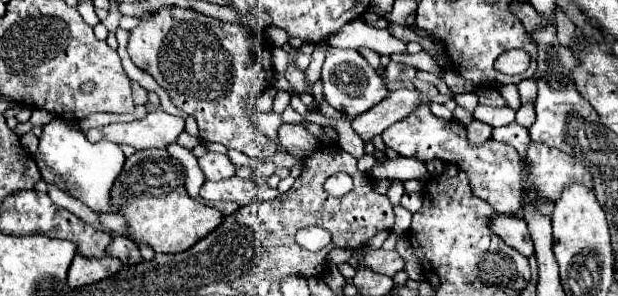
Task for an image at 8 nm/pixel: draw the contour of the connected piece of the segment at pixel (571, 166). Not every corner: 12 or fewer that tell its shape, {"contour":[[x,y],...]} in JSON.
{"contour":[[530,143],[528,185],[536,201],[556,201],[572,179],[592,185],[568,153]]}

